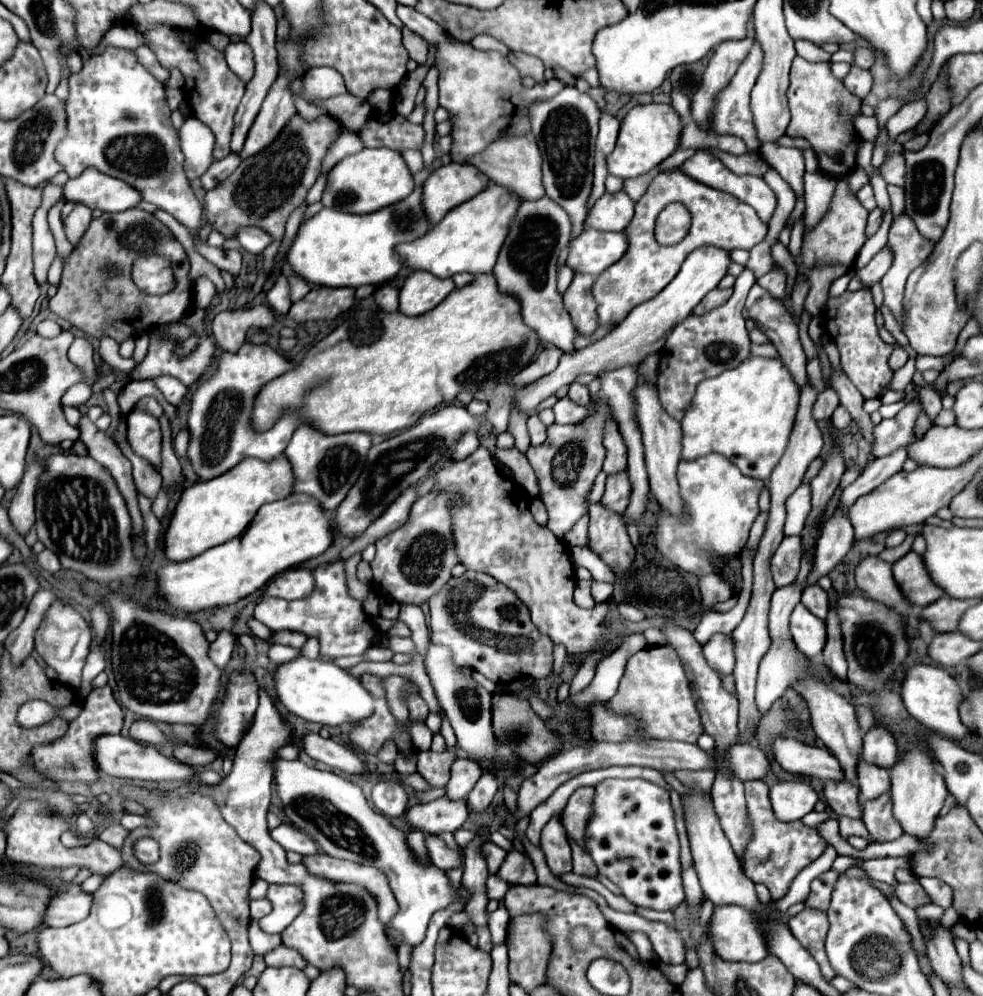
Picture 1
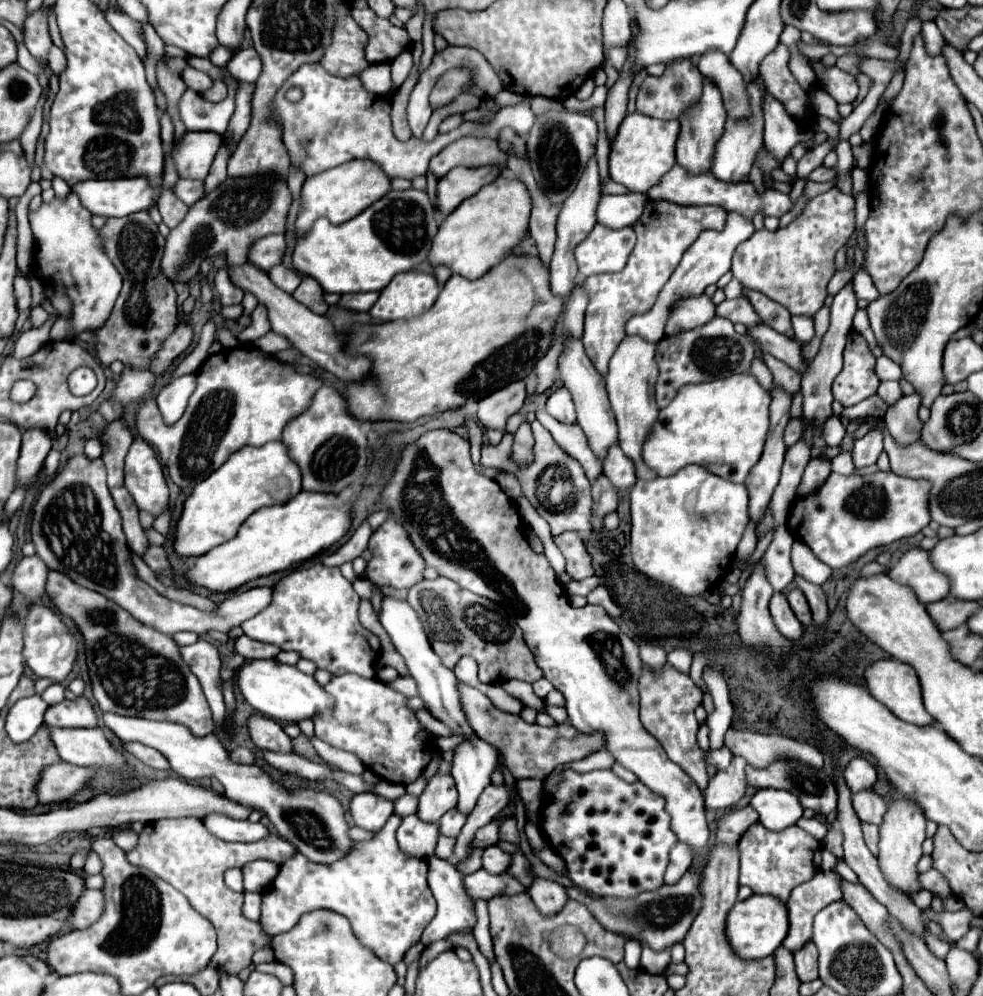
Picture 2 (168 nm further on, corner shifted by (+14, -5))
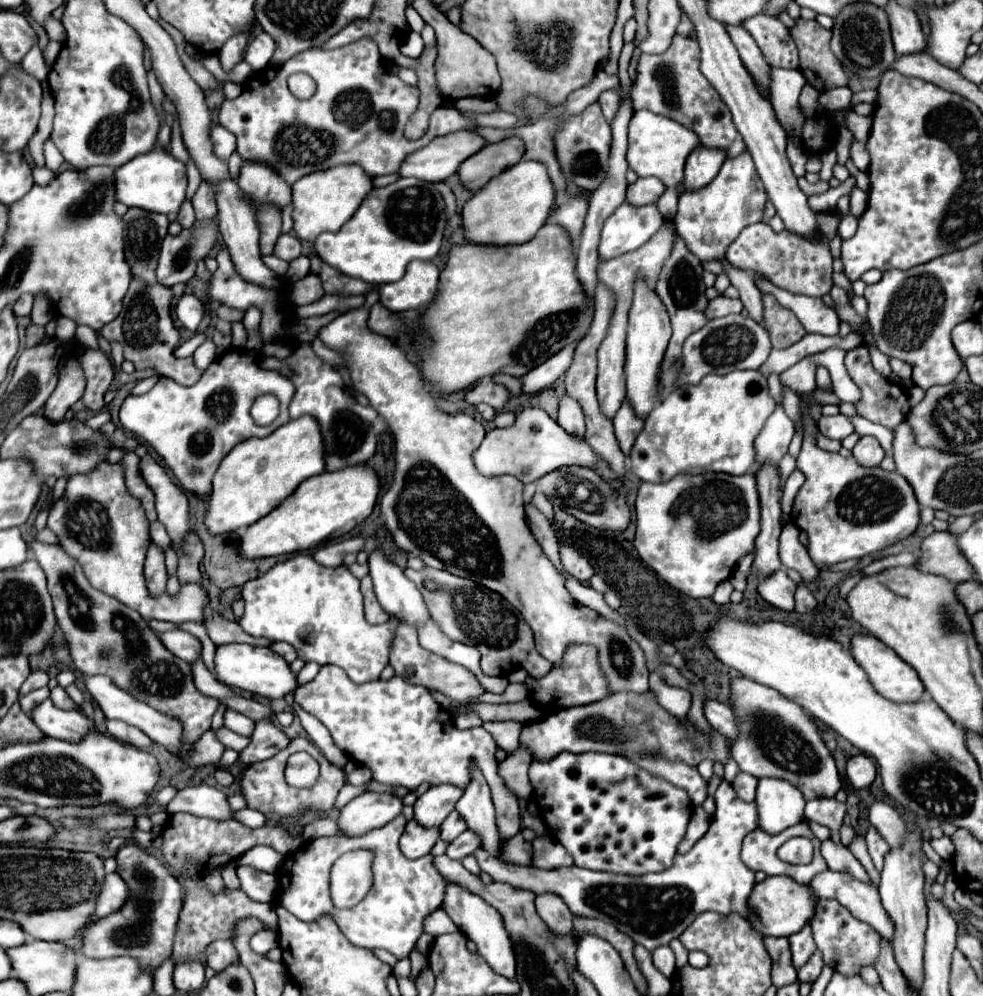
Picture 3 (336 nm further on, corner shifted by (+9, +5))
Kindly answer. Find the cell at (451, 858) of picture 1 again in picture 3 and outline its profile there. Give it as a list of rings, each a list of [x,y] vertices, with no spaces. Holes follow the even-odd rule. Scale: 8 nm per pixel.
[[[447,883],[445,887],[445,899],[443,899],[443,911],[451,917],[451,921],[465,931],[465,935],[475,941],[477,953],[491,965],[491,969],[507,979],[515,978],[515,955],[511,949],[511,939],[507,937],[507,931],[503,929],[503,921],[497,909],[487,905],[487,901],[475,893],[471,893],[467,887],[457,883]]]

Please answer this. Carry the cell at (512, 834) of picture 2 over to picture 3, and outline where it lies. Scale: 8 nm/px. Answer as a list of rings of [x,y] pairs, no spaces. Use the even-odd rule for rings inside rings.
[[[323,665],[313,681],[295,691],[295,701],[329,729],[337,747],[357,763],[367,765],[373,771],[373,779],[385,785],[405,785],[411,791],[423,781],[429,781],[431,785],[453,783],[465,787],[473,757],[491,787],[499,835],[511,839],[521,831],[517,797],[497,775],[497,743],[483,727],[457,731],[451,725],[451,713],[437,705],[425,687],[411,685],[399,675],[389,681],[375,679],[357,685],[343,673],[343,669]]]

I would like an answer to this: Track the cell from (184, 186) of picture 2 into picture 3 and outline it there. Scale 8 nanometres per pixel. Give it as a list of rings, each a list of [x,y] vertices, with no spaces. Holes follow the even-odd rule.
[[[159,145],[145,155],[131,159],[115,171],[115,199],[127,207],[139,207],[155,213],[177,213],[187,191],[185,165]]]

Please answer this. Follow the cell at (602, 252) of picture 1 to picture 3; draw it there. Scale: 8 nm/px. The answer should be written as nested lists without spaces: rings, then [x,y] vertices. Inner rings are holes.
[[[623,203],[605,221],[599,241],[599,257],[603,261],[639,249],[663,223],[657,205],[631,207]]]

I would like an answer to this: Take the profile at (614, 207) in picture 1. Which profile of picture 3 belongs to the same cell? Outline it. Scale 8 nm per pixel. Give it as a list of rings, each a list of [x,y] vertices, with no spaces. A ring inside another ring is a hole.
[[[643,177],[627,187],[627,203],[633,207],[649,205],[649,203],[655,203],[663,191],[665,191],[665,185],[659,179]]]

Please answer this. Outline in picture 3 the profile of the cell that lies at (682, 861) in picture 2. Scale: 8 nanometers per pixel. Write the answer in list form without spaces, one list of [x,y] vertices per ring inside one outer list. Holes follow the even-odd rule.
[[[697,807],[697,809],[693,811],[691,823],[689,823],[689,827],[687,827],[687,833],[685,833],[683,841],[681,841],[679,847],[677,847],[677,853],[679,853],[679,855],[687,853],[687,851],[705,835],[705,831],[709,829],[709,821],[711,821],[711,817],[709,817],[701,807]]]

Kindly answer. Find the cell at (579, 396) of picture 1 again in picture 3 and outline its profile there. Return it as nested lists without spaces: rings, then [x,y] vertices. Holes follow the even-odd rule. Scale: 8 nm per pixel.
[[[565,395],[559,401],[559,413],[557,413],[557,423],[567,431],[567,433],[579,433],[583,435],[585,429],[585,419],[583,419],[583,409],[579,407],[579,403]]]

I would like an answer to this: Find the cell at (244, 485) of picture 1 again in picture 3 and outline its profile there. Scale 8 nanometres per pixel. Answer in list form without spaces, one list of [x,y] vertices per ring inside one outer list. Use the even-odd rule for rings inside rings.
[[[311,417],[289,421],[263,439],[245,439],[235,445],[213,475],[213,487],[205,505],[205,527],[211,535],[231,533],[273,511],[297,485],[323,471],[323,441]]]

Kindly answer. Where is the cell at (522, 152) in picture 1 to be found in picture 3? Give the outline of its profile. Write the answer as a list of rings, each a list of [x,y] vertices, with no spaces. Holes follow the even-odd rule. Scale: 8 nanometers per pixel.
[[[455,131],[435,137],[427,147],[411,153],[399,173],[401,177],[419,177],[423,181],[443,181],[457,171],[461,161],[483,149],[487,141],[477,131]]]

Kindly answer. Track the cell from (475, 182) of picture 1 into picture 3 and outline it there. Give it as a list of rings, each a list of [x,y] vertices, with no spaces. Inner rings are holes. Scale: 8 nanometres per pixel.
[[[503,139],[499,143],[489,143],[459,165],[459,183],[469,191],[479,191],[491,177],[519,163],[523,151],[525,147],[521,139]]]

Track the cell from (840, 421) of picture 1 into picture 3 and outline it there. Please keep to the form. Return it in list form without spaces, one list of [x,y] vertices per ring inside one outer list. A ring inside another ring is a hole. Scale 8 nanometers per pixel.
[[[835,415],[835,417],[821,417],[817,421],[819,433],[829,437],[829,439],[837,439],[843,441],[847,435],[853,433],[853,423],[849,417],[845,415]]]

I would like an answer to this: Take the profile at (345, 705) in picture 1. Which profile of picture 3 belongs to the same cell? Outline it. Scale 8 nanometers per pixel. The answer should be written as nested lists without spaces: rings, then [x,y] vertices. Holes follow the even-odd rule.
[[[231,643],[231,645],[217,647],[215,675],[225,685],[241,687],[265,699],[283,699],[287,693],[293,693],[299,687],[297,673],[271,647],[253,647],[253,645],[243,645],[243,643]]]

